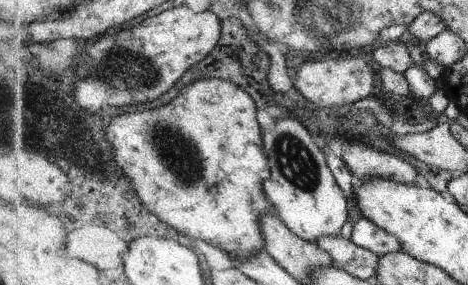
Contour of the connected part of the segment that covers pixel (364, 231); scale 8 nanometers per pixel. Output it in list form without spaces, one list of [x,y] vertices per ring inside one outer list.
[[[356,216],[353,220],[352,241],[361,248],[373,251],[373,254],[391,254],[401,251],[401,243],[389,231],[381,230],[377,223],[371,222],[363,216]]]

